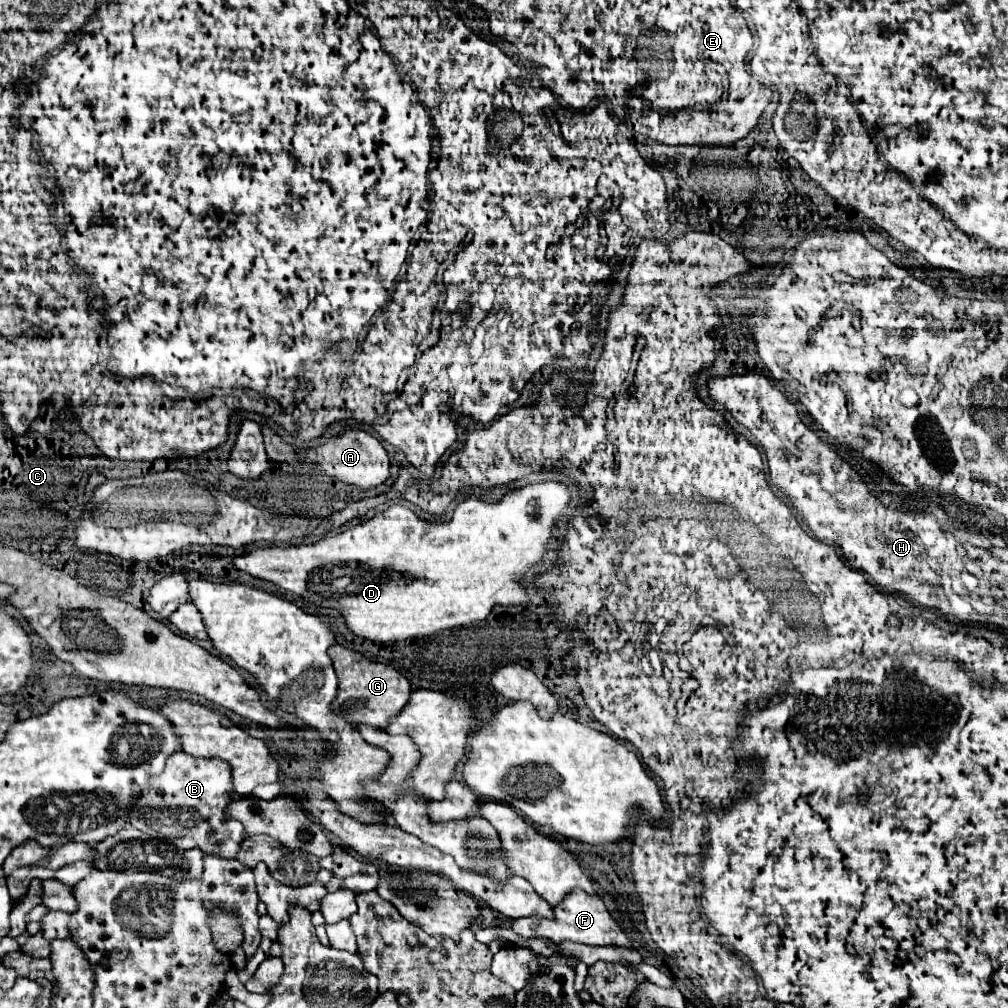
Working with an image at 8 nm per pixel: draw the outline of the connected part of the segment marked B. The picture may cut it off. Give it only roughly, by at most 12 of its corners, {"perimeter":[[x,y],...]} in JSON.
{"perimeter":[[175,750],[129,822],[181,850],[235,858],[231,770]]}

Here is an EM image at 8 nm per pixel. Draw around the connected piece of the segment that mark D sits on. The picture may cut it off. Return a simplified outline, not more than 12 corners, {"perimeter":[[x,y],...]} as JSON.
{"perimeter":[[567,486],[231,564],[373,642],[523,604]]}

